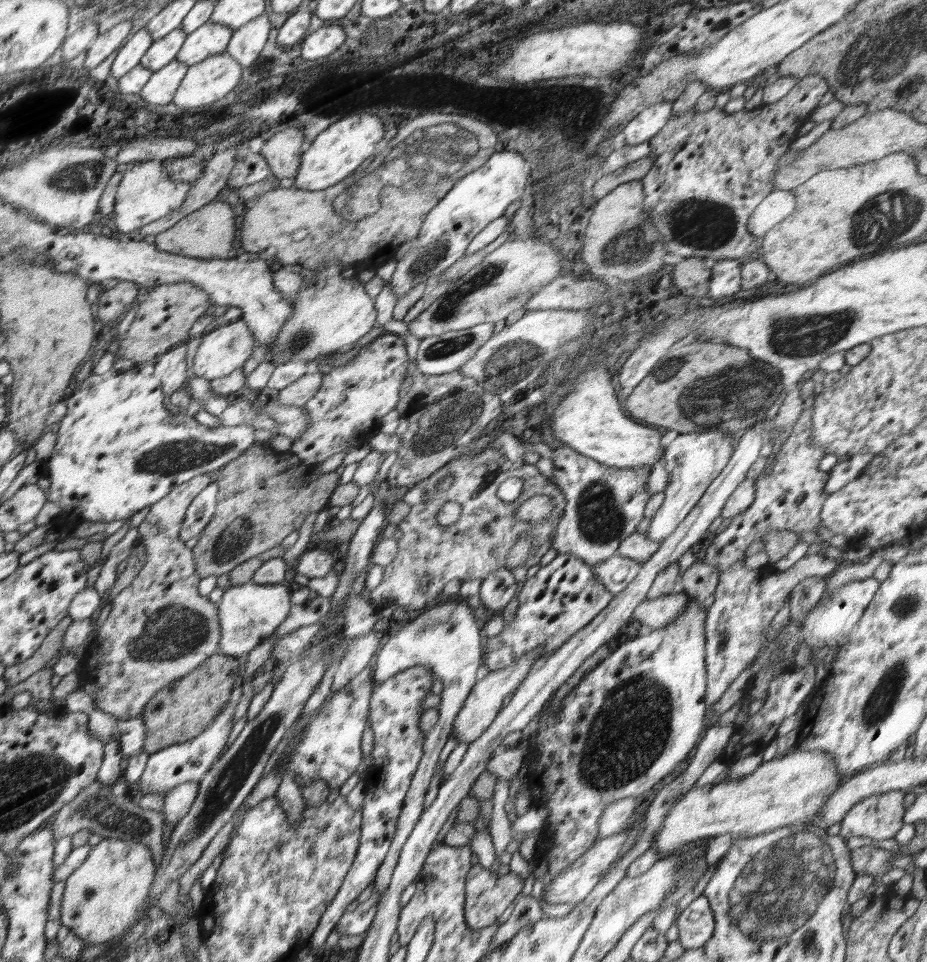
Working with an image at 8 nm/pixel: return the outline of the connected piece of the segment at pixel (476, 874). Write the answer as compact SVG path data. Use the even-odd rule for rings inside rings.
M476 864L468 871L463 891L463 906L459 909L464 914L466 924L471 929L481 929L496 923L506 907L515 900L522 890L523 881L514 872L497 876L490 869Z

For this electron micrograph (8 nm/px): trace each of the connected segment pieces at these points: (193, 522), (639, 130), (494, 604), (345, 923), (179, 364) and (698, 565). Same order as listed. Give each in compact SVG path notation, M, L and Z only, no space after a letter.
M211 482L192 499L180 527L179 539L182 542L198 537L210 523L218 504L217 492L217 484Z
M662 101L643 109L622 131L626 145L641 144L650 140L664 128L671 115L672 102Z
M499 568L482 579L475 603L481 603L492 612L500 612L518 594L518 588L512 571Z
M373 892L364 903L360 903L352 912L345 912L336 923L335 930L340 935L358 936L367 932L377 911L377 904L380 900L379 892Z
M180 344L170 349L154 365L154 373L151 377L161 381L163 393L170 396L176 389L185 386L188 380L186 368L186 344Z
M697 561L680 578L683 584L681 592L701 603L715 591L719 583L719 574L713 564Z

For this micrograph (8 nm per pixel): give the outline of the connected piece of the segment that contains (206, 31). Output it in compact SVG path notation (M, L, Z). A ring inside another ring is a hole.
M206 21L202 27L187 35L176 58L192 66L208 56L224 52L234 30L222 25Z

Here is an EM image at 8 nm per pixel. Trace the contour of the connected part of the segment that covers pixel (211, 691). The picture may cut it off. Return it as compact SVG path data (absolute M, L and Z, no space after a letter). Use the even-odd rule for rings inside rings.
M220 652L209 656L199 667L182 678L173 680L152 695L147 708L140 717L146 726L144 751L150 755L168 748L172 744L182 744L200 736L227 703L232 692L232 684L238 676L240 660Z

